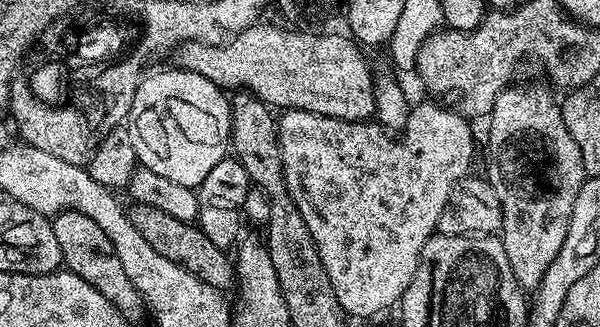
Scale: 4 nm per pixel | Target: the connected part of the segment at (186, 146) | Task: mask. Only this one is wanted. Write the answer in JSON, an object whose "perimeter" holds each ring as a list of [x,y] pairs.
{"perimeter":[[[160,70],[141,77],[134,92],[132,111],[128,114],[126,125],[132,133],[137,163],[160,176],[166,176],[177,184],[198,187],[210,168],[218,164],[229,153],[230,131],[232,129],[232,108],[230,98],[221,87],[213,84],[206,76],[198,76],[193,70]]]}

